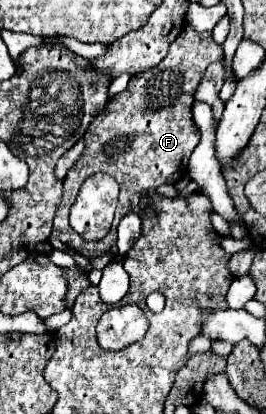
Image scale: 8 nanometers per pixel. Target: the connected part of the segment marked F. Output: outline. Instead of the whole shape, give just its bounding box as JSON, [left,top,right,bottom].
[49,25,223,273]

